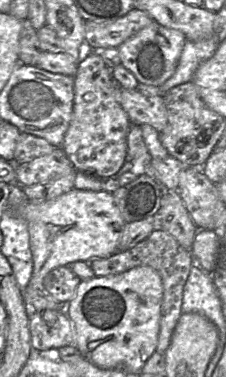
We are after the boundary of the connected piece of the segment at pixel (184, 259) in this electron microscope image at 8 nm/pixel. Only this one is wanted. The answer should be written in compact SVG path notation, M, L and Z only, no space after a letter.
M156 228L146 239L126 251L118 251L116 254L105 259L93 259L88 262L96 277L109 277L127 272L138 266L150 266L155 269L162 280L163 300L161 306L160 330L156 351L166 352L168 349L175 327L182 315L183 291L195 264L195 259L190 250L183 248L176 239L161 228Z

